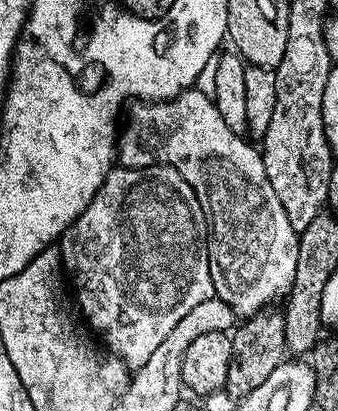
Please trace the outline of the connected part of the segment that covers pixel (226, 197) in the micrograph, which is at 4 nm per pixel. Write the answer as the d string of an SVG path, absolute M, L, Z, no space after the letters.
M190 89L168 101L134 102L124 116L123 126L117 136L117 159L122 167L169 164L199 188L209 214L209 259L213 293L237 316L252 316L258 311L272 308L276 299L281 301L286 298L295 280L299 232L291 225L279 197L275 195L275 189L271 189L260 150L248 138L235 134L228 127L210 96Z

